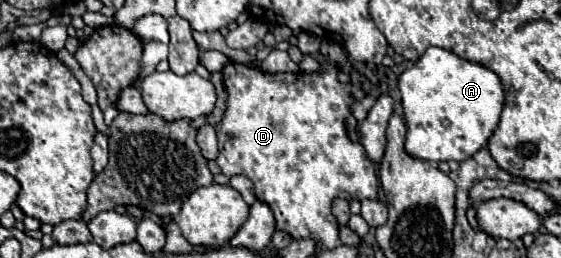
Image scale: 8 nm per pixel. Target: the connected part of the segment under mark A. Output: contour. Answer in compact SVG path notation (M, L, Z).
M437 46L427 48L417 64L401 74L399 90L407 124L405 150L429 162L461 162L485 148L505 102L503 84L493 70Z

